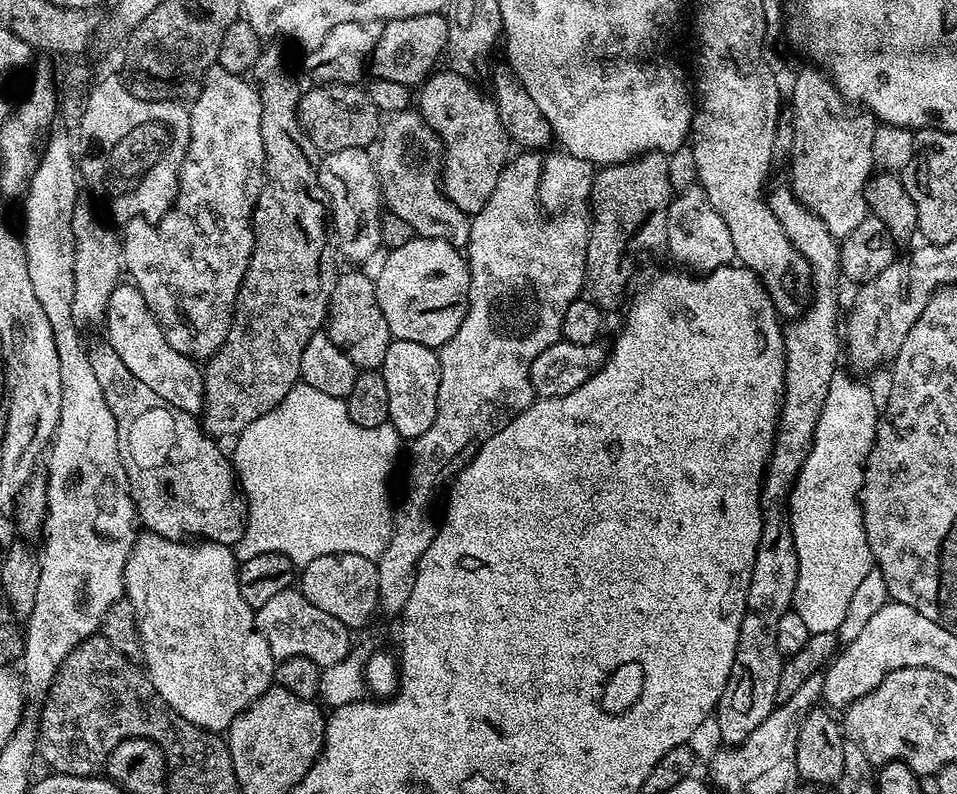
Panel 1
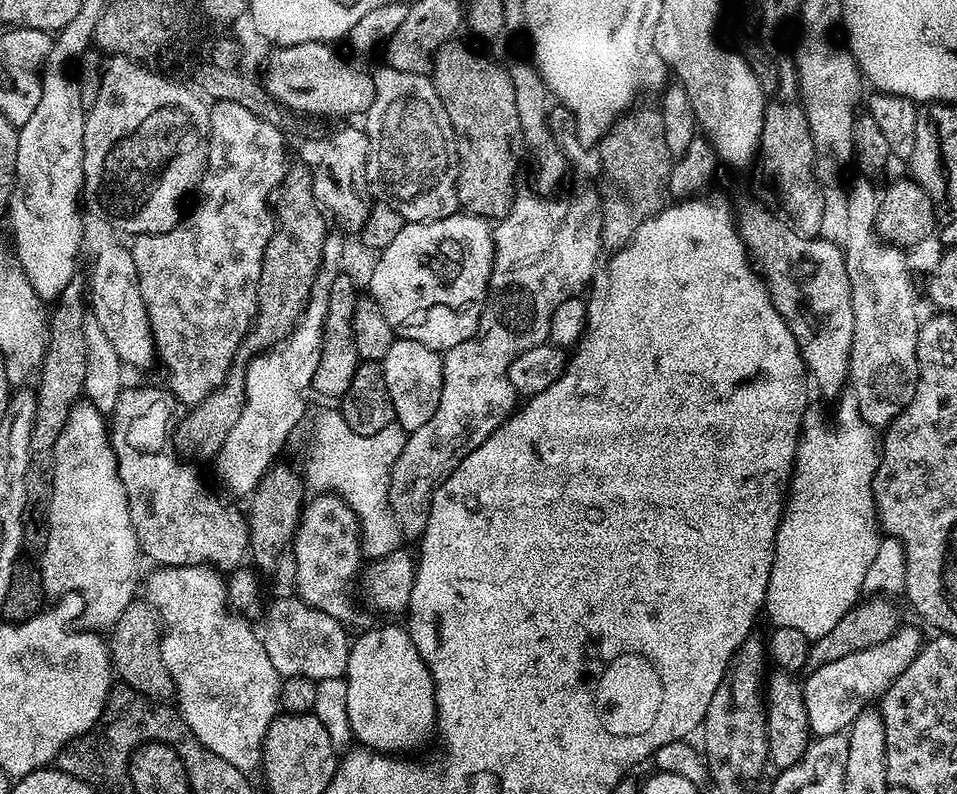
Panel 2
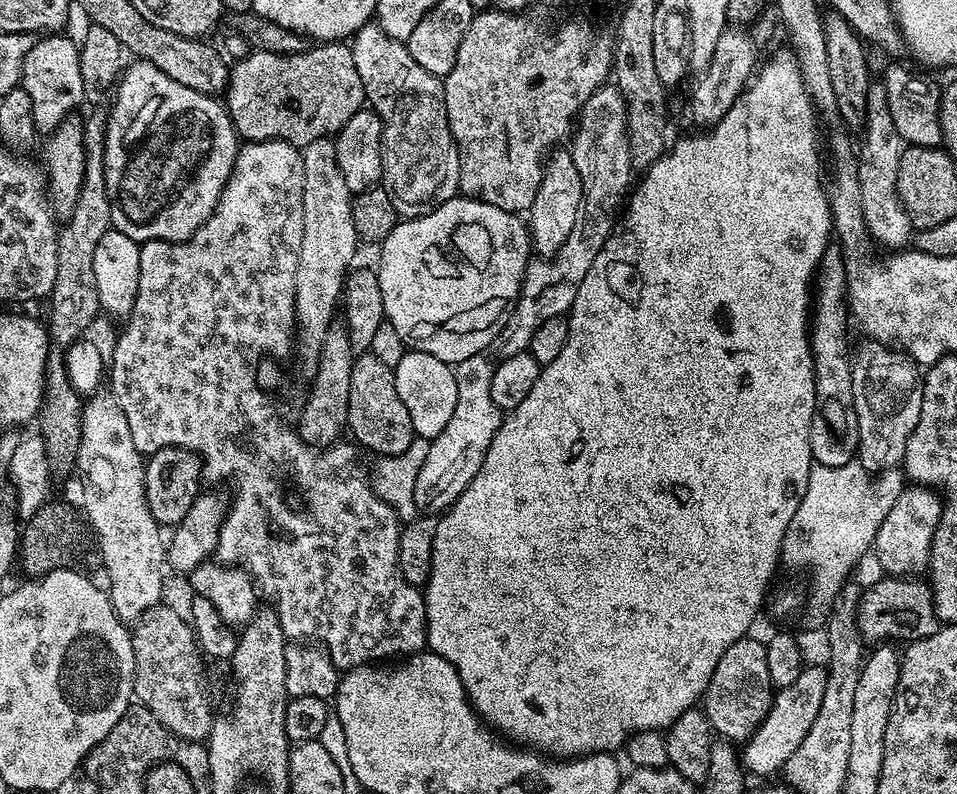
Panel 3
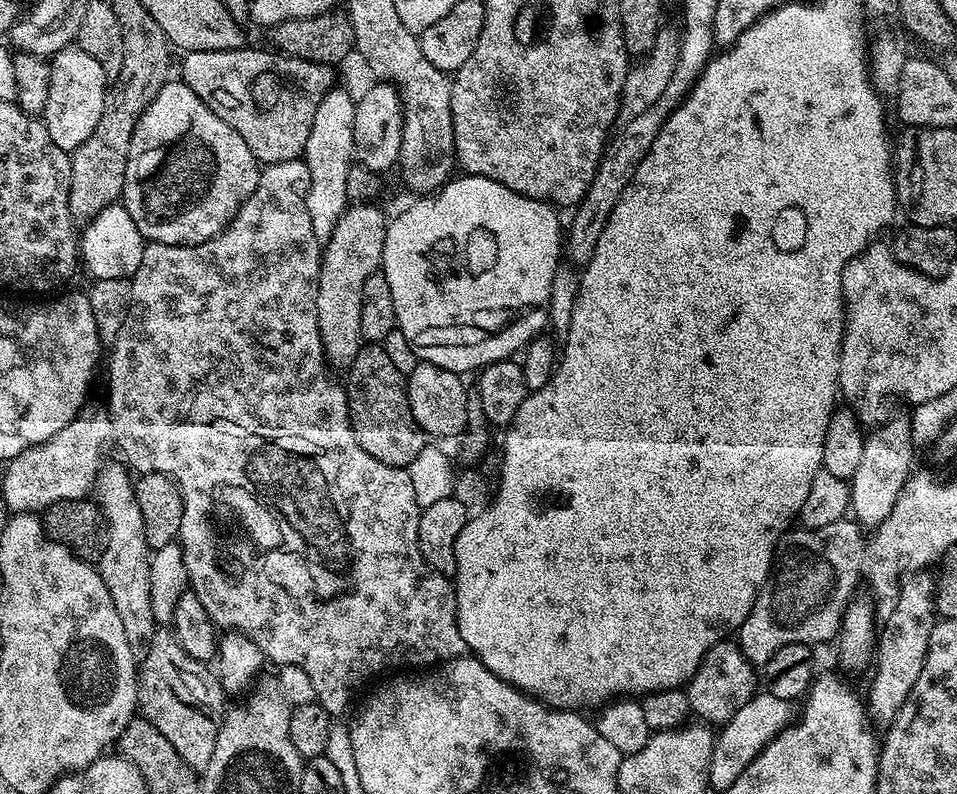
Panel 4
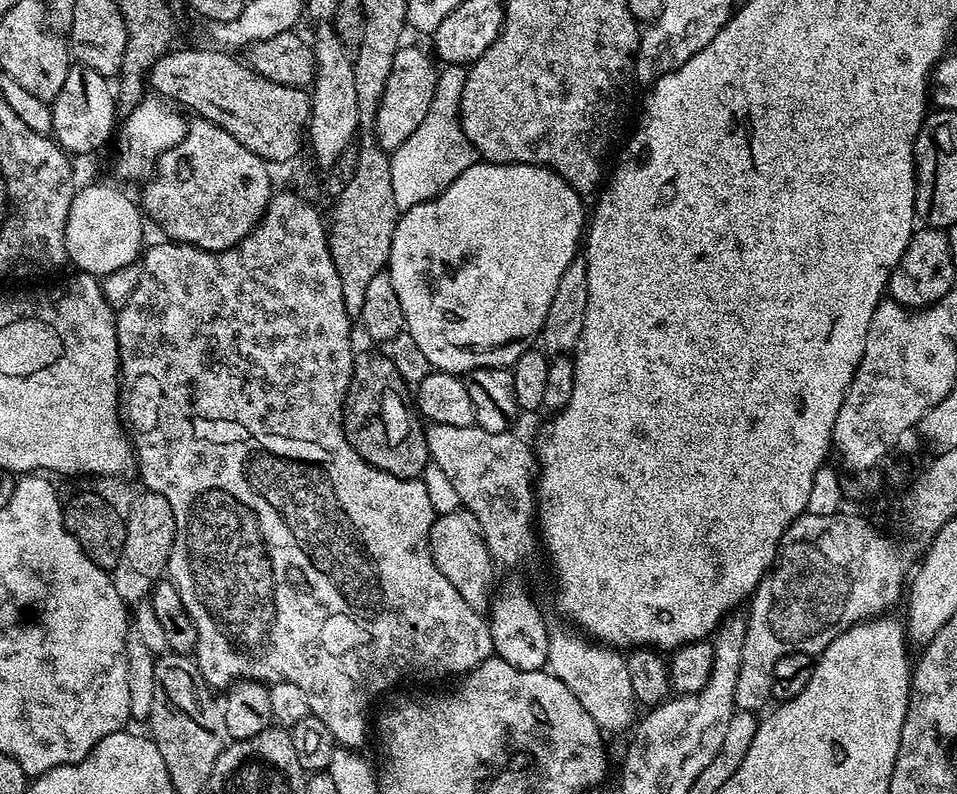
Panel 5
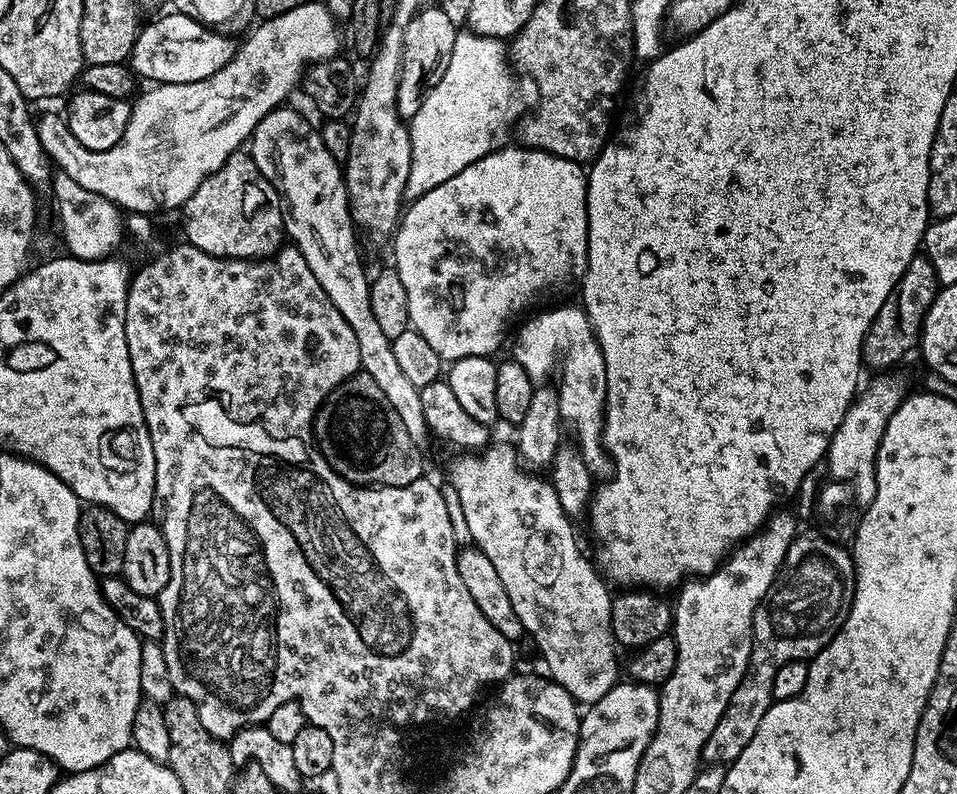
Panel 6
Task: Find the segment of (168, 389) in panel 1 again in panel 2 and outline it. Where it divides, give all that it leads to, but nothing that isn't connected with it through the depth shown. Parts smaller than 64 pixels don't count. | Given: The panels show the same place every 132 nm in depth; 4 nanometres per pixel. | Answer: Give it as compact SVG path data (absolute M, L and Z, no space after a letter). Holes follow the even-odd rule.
M108 244L96 256L92 264L90 287L90 306L106 338L113 343L121 361L132 368L144 368L156 360L156 348L153 342L149 315L146 314L145 300L138 284L138 270L134 270L134 258L131 247L120 244ZM92 286L92 288L91 288Z

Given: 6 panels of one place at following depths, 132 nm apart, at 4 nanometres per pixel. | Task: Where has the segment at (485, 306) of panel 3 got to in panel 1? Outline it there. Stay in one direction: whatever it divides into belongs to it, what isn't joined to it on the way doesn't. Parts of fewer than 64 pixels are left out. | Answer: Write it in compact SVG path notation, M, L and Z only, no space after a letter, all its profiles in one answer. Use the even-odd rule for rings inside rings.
M416 236L406 242L404 246L399 246L399 248L389 251L386 256L388 257L385 258L384 265L380 268L380 273L375 273L374 276L376 293L378 294L378 306L382 310L382 318L386 318L386 326L390 326L393 337L397 340L422 342L422 346L439 350L446 342L450 342L450 338L454 338L454 334L458 334L458 330L462 326L462 320L466 318L468 299L470 298L470 270L468 269L465 253L461 249L455 248L452 244L447 244L441 240L431 240L425 236Z

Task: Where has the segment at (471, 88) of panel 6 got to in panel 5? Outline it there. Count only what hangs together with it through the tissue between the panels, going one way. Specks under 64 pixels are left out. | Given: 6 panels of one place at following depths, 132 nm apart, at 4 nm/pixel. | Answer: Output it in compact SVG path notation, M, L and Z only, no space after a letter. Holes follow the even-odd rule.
M449 64L439 69L434 98L426 118L422 118L414 134L410 134L410 138L406 138L406 142L402 142L402 146L391 153L390 183L394 189L397 209L407 210L427 200L435 200L474 162L473 153L466 147L460 118L464 73L465 69L458 64Z

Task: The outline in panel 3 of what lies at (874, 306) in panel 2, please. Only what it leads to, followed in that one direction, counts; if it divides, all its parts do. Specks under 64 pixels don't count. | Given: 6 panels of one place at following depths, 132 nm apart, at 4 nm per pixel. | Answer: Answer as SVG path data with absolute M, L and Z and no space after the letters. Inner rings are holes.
M873 82L866 98L867 114L864 115L862 133L864 132L864 145L858 148L858 178L860 179L860 205L864 211L864 226L873 241L881 244L884 250L900 250L904 244L913 239L914 229L898 194L898 166L902 162L905 150L902 134L898 134L898 126L894 126L894 118L890 115L890 106L886 102L886 90L883 83ZM864 342L852 360L854 411L857 414L858 434L860 435L858 462L869 473L876 474L879 468L892 468L904 459L906 442L918 426L918 414L922 414L922 394L924 381L921 369L915 360L903 351L881 342Z

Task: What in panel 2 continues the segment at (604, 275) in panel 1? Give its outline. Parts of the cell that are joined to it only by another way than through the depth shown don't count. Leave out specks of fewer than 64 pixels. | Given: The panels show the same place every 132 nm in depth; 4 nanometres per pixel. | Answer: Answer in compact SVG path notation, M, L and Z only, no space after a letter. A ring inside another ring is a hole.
M633 107L624 113L598 141L598 191L602 204L601 242L608 250L624 247L630 238L661 208L665 207L668 175L672 173L674 157L666 147L666 126L659 107Z

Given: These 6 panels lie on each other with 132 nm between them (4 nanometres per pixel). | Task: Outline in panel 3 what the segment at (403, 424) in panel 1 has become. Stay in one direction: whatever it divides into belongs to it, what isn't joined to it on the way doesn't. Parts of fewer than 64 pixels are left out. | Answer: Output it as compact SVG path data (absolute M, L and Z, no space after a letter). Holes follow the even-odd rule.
M406 350L392 373L394 386L398 386L398 398L402 398L410 414L413 433L420 438L431 438L440 434L446 422L450 422L454 406L458 406L458 382L453 365L434 358L434 354Z

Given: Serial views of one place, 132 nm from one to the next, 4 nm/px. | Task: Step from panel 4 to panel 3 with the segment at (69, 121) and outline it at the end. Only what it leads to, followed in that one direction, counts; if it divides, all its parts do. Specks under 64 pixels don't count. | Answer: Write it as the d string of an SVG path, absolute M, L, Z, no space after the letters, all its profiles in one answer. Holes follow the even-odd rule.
M48 34L37 39L36 45L26 54L22 62L20 87L30 94L34 126L37 133L47 134L73 115L72 108L82 104L82 70L80 69L80 49L75 39L64 34Z

